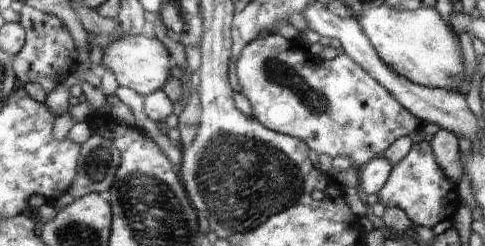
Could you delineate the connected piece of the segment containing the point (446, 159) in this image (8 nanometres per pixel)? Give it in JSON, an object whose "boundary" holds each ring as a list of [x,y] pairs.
{"boundary":[[[441,128],[430,143],[435,162],[441,171],[458,184],[463,178],[464,166],[459,154],[458,140],[453,132]]]}

